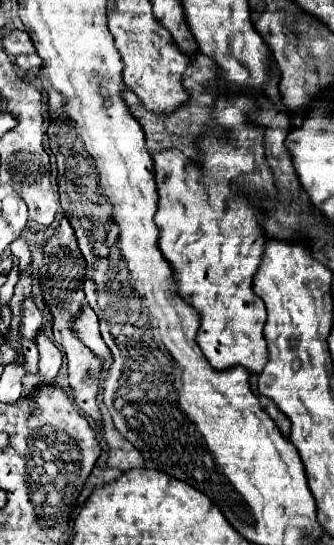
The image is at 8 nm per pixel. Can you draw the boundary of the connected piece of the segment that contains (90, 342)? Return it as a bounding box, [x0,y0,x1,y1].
[71,304,111,360]

